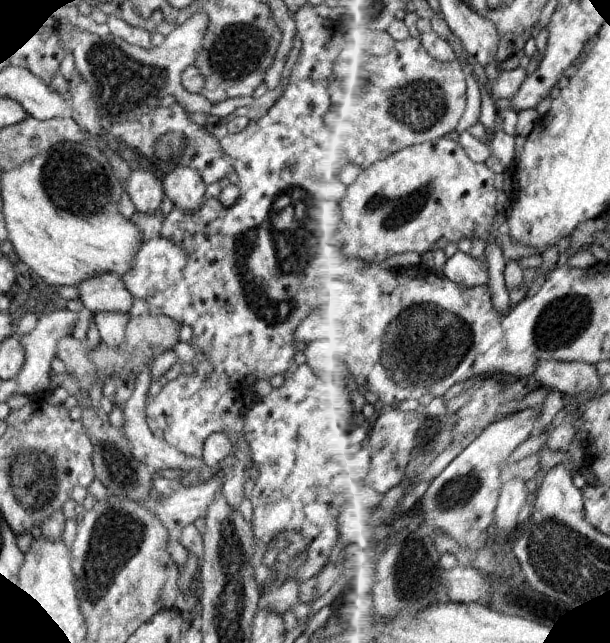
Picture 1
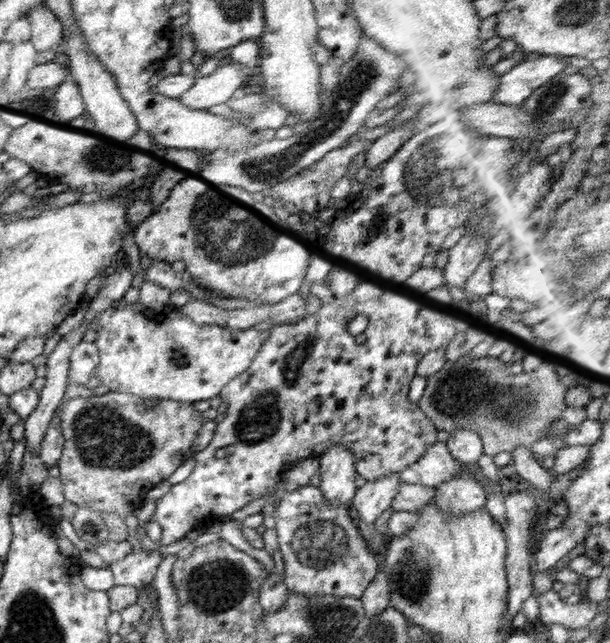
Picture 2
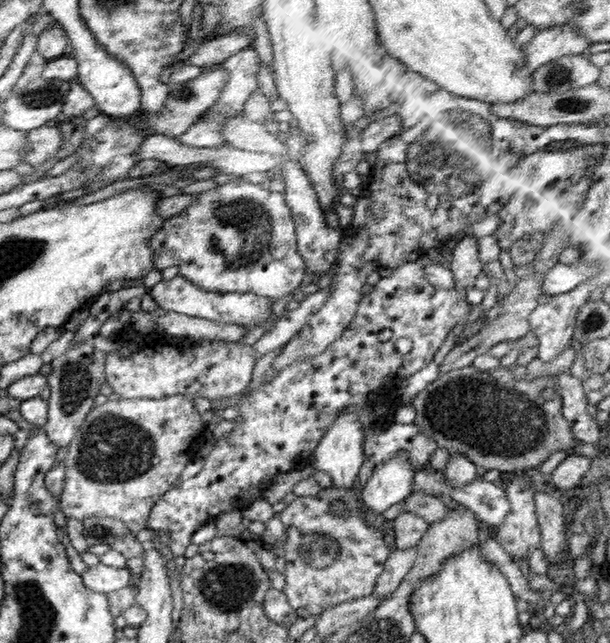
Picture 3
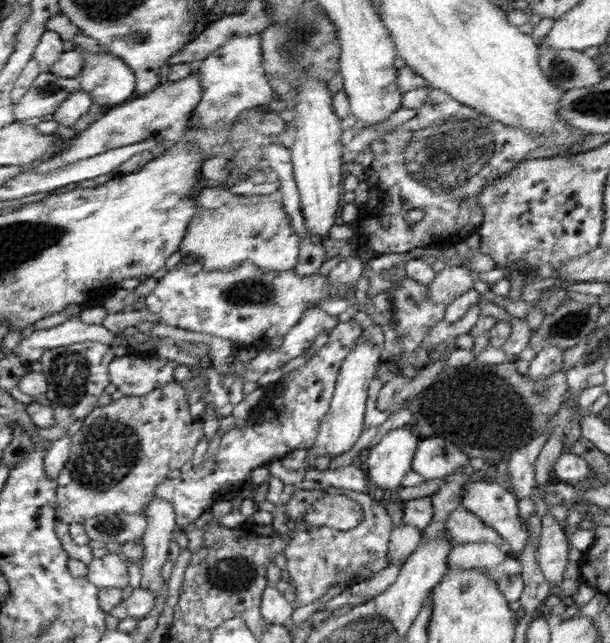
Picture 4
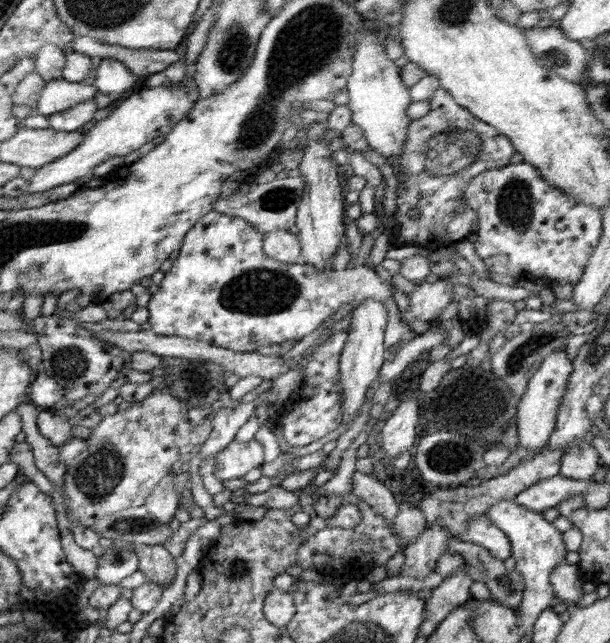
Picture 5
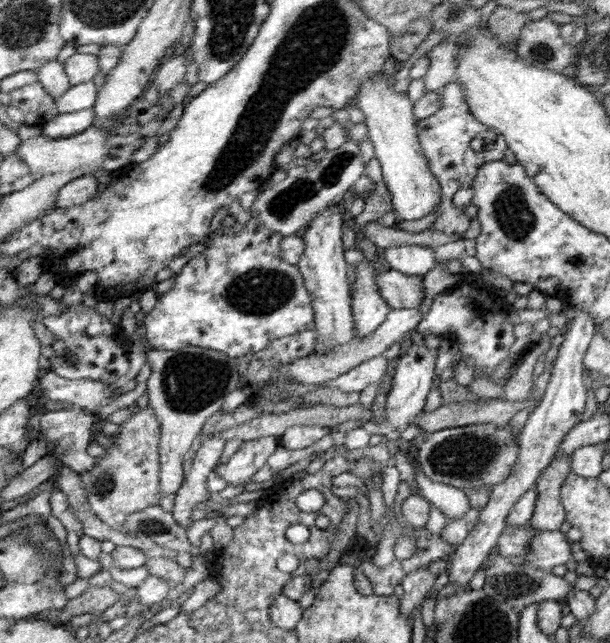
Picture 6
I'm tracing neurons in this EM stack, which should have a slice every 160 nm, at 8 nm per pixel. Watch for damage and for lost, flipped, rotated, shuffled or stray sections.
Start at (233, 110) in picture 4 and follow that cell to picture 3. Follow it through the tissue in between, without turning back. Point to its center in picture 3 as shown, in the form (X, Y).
(242, 69)

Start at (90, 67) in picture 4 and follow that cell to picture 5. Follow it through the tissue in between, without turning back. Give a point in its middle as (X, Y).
(111, 76)

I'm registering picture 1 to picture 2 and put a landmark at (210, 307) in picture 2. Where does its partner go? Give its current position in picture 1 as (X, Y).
(394, 263)

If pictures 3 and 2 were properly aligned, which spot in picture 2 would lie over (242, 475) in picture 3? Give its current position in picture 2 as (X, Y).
(243, 468)

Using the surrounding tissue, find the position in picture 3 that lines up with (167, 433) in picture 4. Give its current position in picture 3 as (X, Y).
(172, 437)

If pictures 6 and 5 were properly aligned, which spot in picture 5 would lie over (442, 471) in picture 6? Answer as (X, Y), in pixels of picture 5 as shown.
(442, 471)

